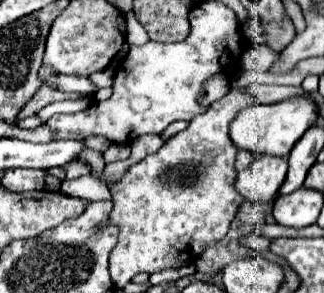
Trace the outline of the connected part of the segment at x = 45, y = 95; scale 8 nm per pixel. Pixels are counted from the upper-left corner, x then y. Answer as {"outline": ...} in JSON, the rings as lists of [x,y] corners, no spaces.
{"outline":[[[41,86],[37,90],[37,94],[23,106],[23,110],[21,110],[21,114],[17,118],[23,120],[27,116],[33,116],[37,110],[41,110],[43,106],[47,106],[47,104],[51,104],[55,100],[79,100],[79,98],[81,98],[81,94],[63,94],[63,92],[57,92],[53,88]]]}

